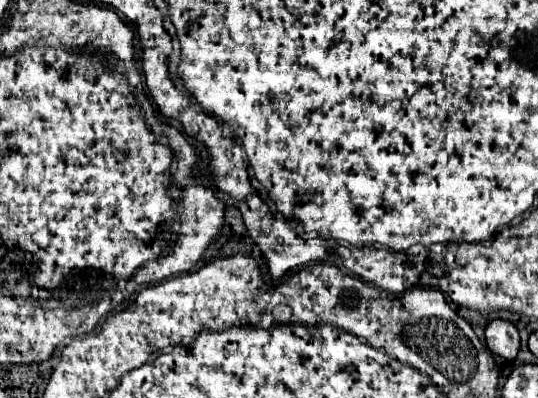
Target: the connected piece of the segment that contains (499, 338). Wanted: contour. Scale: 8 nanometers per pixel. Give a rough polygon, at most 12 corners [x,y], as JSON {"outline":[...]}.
{"outline":[[494,319],[486,327],[492,353],[512,361],[520,337],[510,321]]}

